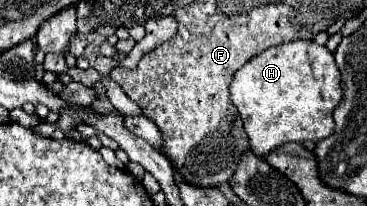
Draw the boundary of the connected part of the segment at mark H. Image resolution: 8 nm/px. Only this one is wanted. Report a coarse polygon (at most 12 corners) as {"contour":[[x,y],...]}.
{"contour":[[290,40],[236,72],[252,152],[334,132],[340,70]]}

